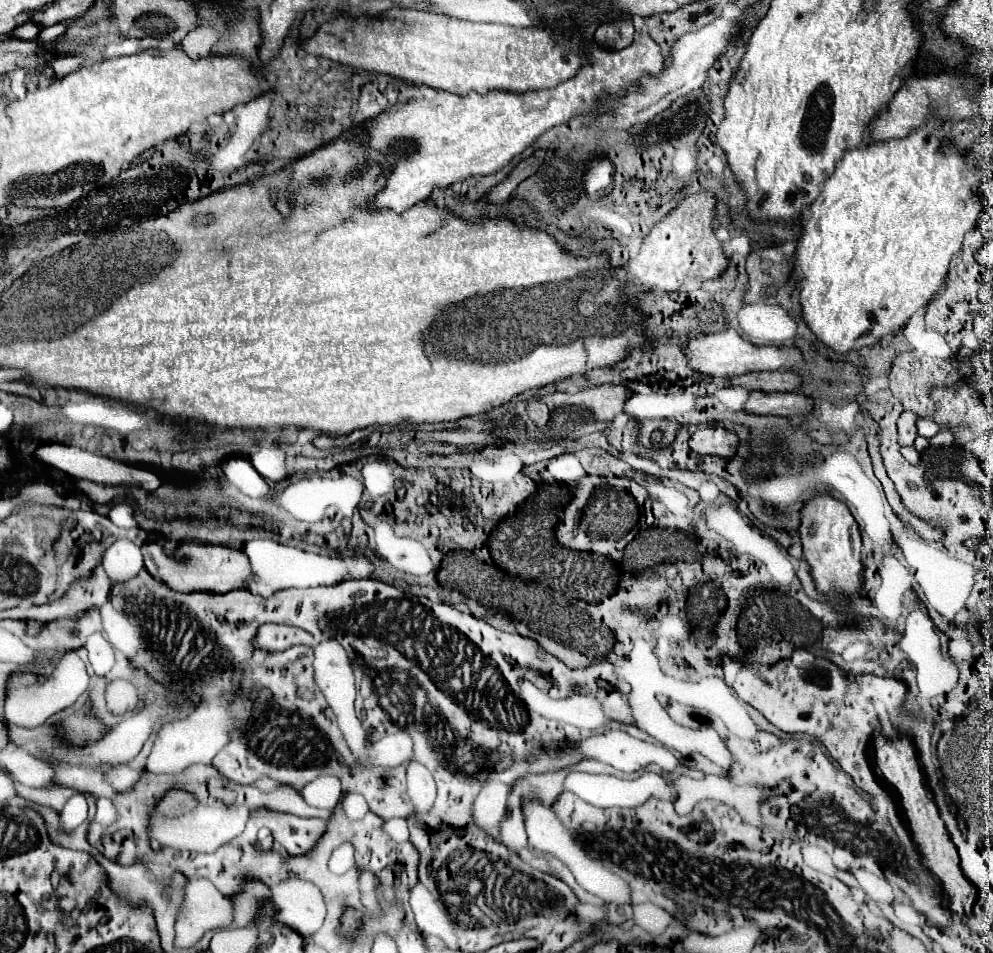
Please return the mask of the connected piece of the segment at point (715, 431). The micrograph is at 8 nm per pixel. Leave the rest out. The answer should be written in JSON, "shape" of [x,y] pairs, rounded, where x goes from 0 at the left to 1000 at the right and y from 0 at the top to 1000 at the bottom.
{"shape":[[[707,448],[695,459],[695,469],[705,477],[723,477],[735,482],[743,471],[741,452],[729,448]]]}

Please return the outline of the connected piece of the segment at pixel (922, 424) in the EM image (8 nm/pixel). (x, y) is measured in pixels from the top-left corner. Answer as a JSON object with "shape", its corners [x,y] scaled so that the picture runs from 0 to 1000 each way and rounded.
{"shape":[[[924,435],[922,448],[924,448],[924,456],[928,456],[928,459],[933,459],[933,461],[937,461],[937,459],[941,459],[943,454],[955,450],[955,446],[947,446],[947,444],[943,444],[939,438],[933,438],[933,435]]]}

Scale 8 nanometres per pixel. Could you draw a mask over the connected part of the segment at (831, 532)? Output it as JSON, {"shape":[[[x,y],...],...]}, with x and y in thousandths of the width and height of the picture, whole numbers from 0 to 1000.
{"shape":[[[828,515],[810,528],[806,536],[804,561],[810,574],[810,584],[818,595],[818,605],[826,622],[842,620],[854,633],[854,626],[864,622],[868,612],[868,563],[856,534],[848,526],[840,524],[836,517]]]}

